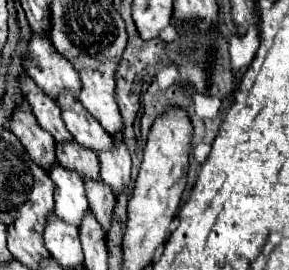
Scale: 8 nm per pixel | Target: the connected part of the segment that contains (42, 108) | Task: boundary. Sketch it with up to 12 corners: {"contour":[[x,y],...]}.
{"contour":[[30,77],[22,91],[40,127],[56,143],[74,139],[62,123],[60,107]]}

